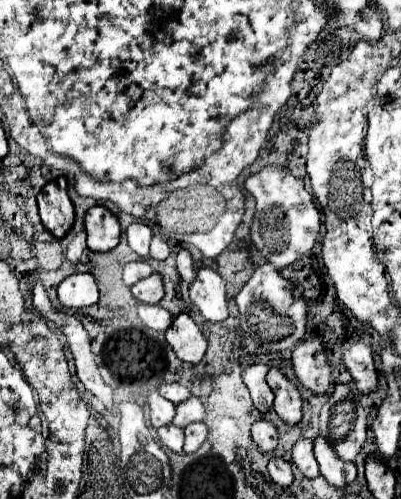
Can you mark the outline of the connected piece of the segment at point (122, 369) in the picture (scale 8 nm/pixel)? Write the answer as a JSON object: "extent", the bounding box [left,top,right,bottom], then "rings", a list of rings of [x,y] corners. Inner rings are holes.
{"extent":[74,233,198,395],"rings":[[[122,233],[122,241],[118,243],[118,247],[106,253],[94,253],[86,249],[80,261],[74,265],[74,271],[90,271],[96,277],[98,287],[100,287],[100,303],[86,307],[84,317],[78,317],[90,333],[92,353],[96,357],[100,373],[108,381],[108,385],[114,385],[114,387],[134,385],[140,389],[132,393],[148,395],[156,391],[168,379],[168,363],[170,363],[170,381],[178,381],[192,391],[194,381],[198,381],[198,365],[186,365],[184,361],[180,361],[170,349],[170,345],[166,343],[164,333],[146,329],[146,325],[138,321],[138,315],[136,315],[138,301],[130,293],[130,287],[124,285],[122,281],[124,265],[130,261],[138,261],[138,259],[142,257],[138,257],[128,247],[124,233]]]}

